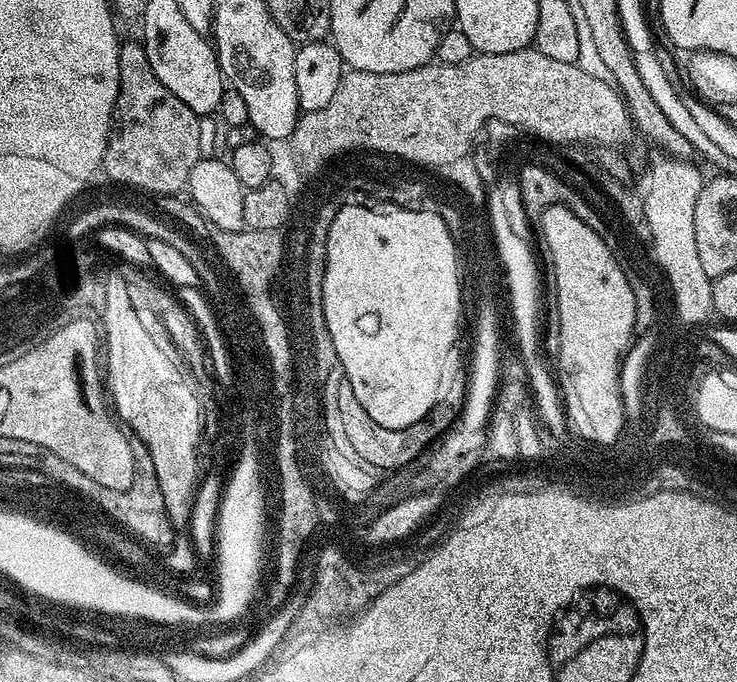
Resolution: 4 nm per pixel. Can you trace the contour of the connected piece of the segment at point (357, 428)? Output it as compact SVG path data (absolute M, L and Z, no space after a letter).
M352 399L346 402L346 405L349 406L349 409L344 415L344 429L346 430L346 439L349 443L351 455L361 465L372 470L375 470L374 468L399 470L415 465L450 428L449 423L438 424L438 412L434 410L429 412L423 420L419 420L418 423L409 428L402 430L380 428L370 418L370 414L366 414L366 410L362 410L361 405L357 410L352 409Z

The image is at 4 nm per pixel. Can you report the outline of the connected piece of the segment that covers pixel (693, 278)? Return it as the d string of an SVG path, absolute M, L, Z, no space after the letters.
M660 154L657 157L651 161L651 167L646 173L648 193L642 196L652 249L659 253L661 263L672 277L680 313L688 316L688 320L700 320L707 311L708 286L713 281L713 277L708 276L706 270L702 270L698 245L694 239L694 202L698 202L702 175L691 164L691 159L669 154Z

